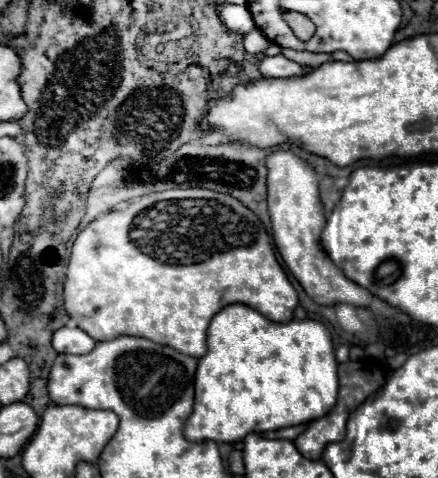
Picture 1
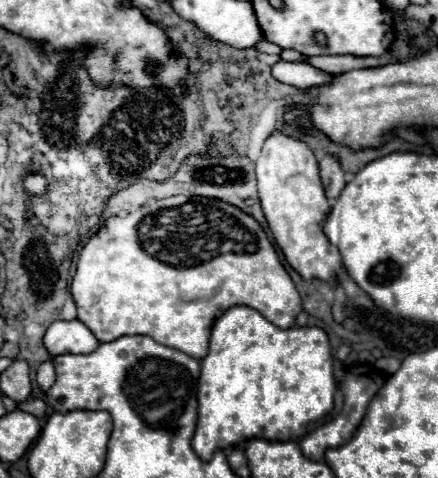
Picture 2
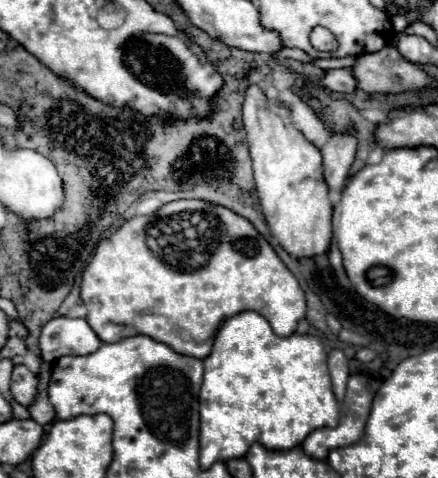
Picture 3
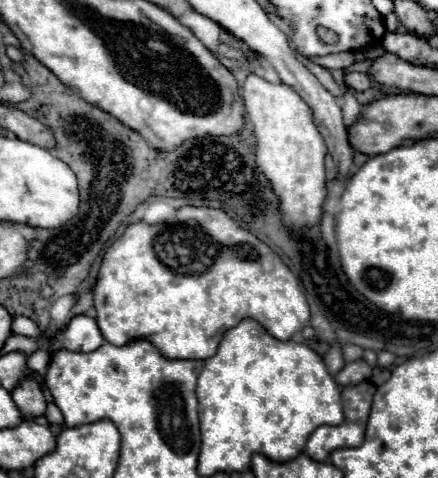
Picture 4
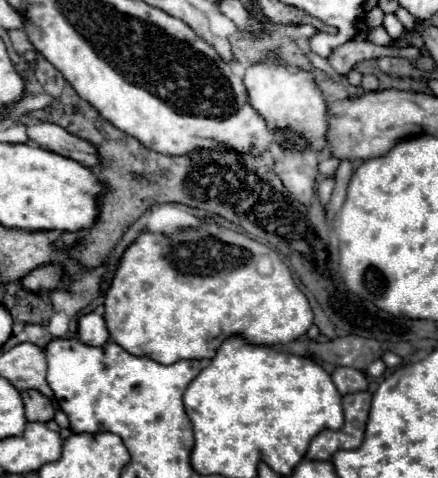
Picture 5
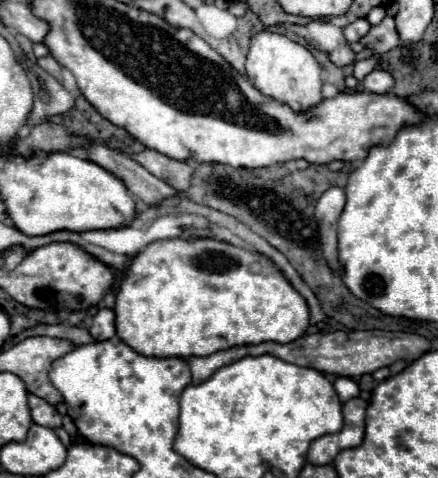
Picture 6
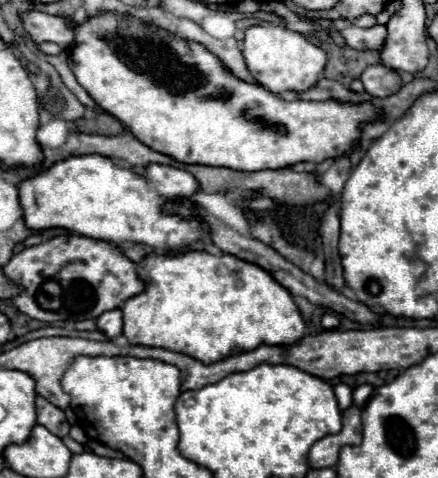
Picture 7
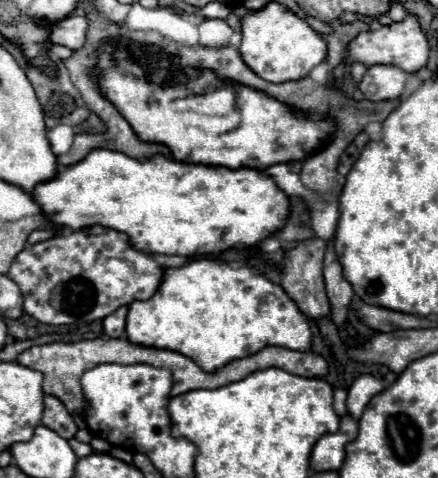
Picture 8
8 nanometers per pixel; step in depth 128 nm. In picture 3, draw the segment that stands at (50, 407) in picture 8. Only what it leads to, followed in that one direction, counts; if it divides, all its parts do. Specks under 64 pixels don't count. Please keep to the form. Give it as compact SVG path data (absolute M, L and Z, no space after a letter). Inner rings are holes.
M22 364L14 366L10 392L16 402L20 402L22 406L30 406L36 398L36 384L38 384L36 376L26 366L22 366Z

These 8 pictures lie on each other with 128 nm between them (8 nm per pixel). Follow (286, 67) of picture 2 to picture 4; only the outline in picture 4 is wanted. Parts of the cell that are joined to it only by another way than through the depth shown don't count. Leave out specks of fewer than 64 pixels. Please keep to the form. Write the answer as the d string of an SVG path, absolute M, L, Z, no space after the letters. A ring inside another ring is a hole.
M346 72L344 82L350 90L368 90L370 88L370 76L362 74L362 72Z

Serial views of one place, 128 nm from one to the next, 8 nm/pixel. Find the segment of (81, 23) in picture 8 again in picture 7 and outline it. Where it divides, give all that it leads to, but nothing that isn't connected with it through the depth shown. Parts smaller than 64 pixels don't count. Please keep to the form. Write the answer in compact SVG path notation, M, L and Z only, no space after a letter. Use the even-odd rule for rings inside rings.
M30 10L30 12L24 12L20 16L20 20L24 24L24 30L32 36L32 40L36 44L56 42L62 48L66 48L74 40L74 30L72 30L72 26L68 26L70 20L66 20L66 18L50 16L50 14L38 12L38 10Z

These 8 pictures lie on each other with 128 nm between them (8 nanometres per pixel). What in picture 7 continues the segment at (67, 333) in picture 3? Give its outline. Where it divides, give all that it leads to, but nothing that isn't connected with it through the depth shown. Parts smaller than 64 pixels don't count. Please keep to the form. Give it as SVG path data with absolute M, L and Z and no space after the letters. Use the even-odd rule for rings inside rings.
M118 308L104 312L98 316L96 324L98 324L100 332L104 332L108 338L114 338L114 336L122 334L122 312Z

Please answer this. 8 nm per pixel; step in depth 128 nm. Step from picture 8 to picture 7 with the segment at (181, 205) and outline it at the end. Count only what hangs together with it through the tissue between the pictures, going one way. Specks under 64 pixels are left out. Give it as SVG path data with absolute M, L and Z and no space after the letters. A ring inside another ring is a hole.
M100 154L70 156L54 162L48 170L32 180L18 184L24 224L30 230L64 228L68 232L108 240L108 242L142 242L160 252L170 252L182 244L196 242L204 228L198 220L182 220L162 212L164 200L180 200L198 190L190 172L174 166L150 164L142 174L134 168L122 168Z

